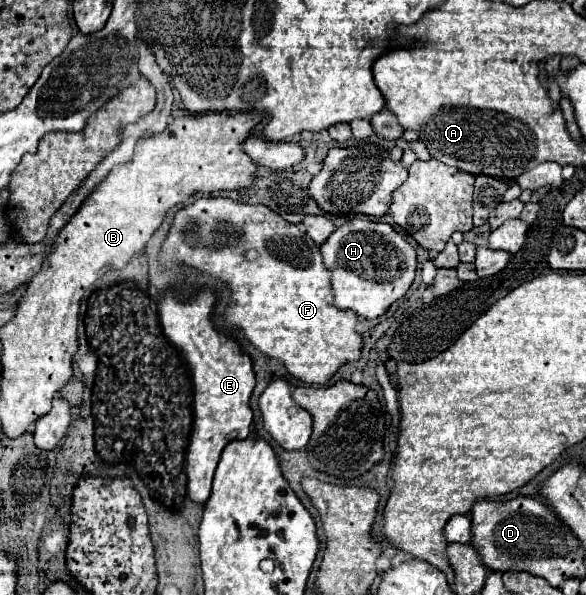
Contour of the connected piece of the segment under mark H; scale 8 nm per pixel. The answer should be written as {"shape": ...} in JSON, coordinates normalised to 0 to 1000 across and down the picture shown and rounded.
{"shape":[[[608,365],[597,375],[577,382],[563,402],[546,412],[556,449],[567,459],[570,513],[584,523],[601,519],[621,536],[642,536],[662,523],[662,516],[686,503],[700,486],[713,439],[710,418],[696,408],[669,378],[652,371],[631,371]]]}

